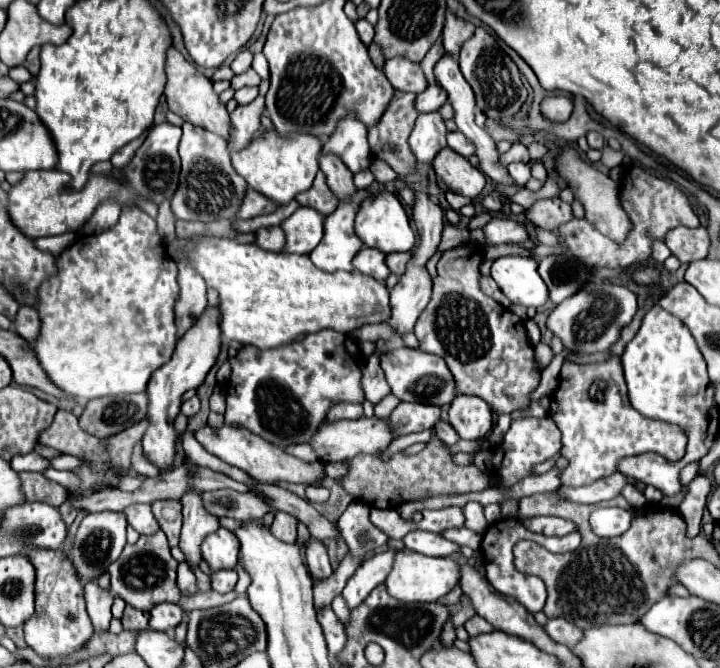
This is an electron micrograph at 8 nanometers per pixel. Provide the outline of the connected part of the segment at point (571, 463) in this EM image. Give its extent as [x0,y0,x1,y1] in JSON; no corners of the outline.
[550,356,686,486]

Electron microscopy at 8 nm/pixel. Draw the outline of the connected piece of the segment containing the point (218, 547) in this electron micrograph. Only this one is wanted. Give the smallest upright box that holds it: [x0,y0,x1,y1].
[202,528,238,570]

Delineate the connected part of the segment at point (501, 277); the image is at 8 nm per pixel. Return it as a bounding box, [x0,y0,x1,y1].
[490,256,548,308]

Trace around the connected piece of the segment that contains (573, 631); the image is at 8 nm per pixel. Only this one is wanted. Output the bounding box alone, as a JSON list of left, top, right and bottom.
[544,618,582,648]

